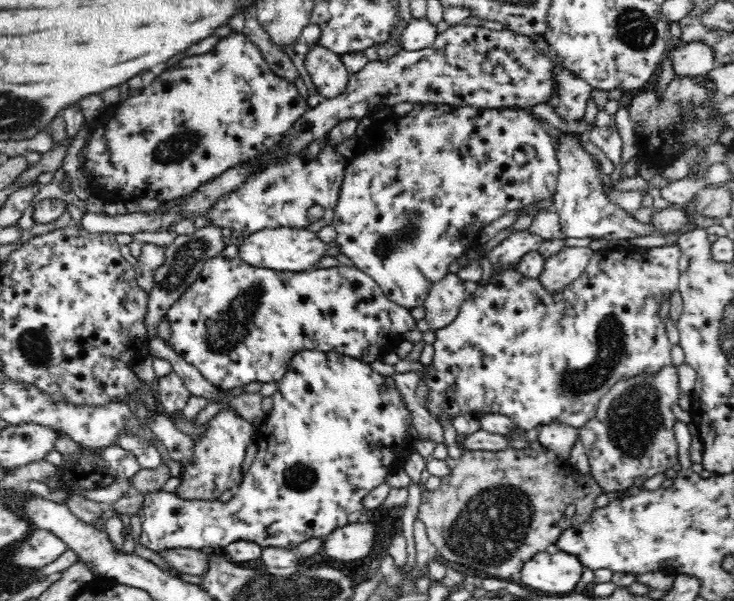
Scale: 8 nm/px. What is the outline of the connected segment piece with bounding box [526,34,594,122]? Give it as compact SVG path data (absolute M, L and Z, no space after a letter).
M528 34L526 35L530 41L532 41L532 45L534 45L534 49L536 49L536 53L540 53L548 59L552 60L552 79L554 79L554 92L552 92L552 96L550 96L550 100L546 103L546 105L552 107L554 113L558 114L564 122L574 122L574 120L580 120L580 118L584 118L584 113L586 112L586 104L588 104L588 98L590 98L591 92L594 90L583 78L578 78L569 68L566 68L563 65L562 59L557 55L557 52L548 44L548 41L545 39L545 36L538 34Z

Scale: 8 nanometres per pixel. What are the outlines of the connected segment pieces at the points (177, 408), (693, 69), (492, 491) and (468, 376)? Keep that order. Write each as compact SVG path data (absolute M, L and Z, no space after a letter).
M174 371L168 376L162 376L157 379L155 391L161 407L160 411L172 417L181 413L186 400L191 395L186 386L184 386L184 381Z
M692 41L683 47L671 47L669 51L675 74L703 76L716 66L715 50L702 41Z
M456 434L455 445L459 448L461 455L457 459L457 464L450 470L448 476L441 477L441 486L435 492L422 492L421 503L419 505L419 513L417 516L424 522L426 528L425 532L430 542L432 542L433 549L437 551L441 558L449 560L450 562L457 562L457 564L464 564L470 566L470 568L476 568L480 572L487 572L492 577L498 579L516 578L520 575L522 566L525 562L528 562L538 552L553 549L558 537L568 530L570 527L574 527L577 524L584 523L590 514L594 512L595 505L594 500L600 495L604 494L603 489L598 485L598 481L589 472L581 473L577 469L569 465L556 465L552 461L552 456L549 453L537 452L534 449L524 448L516 449L508 447L500 451L492 452L488 450L468 450L463 447L463 440L470 434Z
M678 246L650 248L650 250L636 248L626 252L626 256L620 256L618 252L614 252L614 256L608 256L608 250L606 250L606 256L604 256L604 251L597 252L592 256L580 278L576 282L572 282L562 294L556 295L549 294L538 279L531 280L522 276L517 268L506 270L506 272L493 273L488 284L479 284L477 291L462 303L454 322L435 331L436 342L433 346L436 354L434 354L434 362L429 365L426 374L426 383L430 387L428 395L429 412L435 417L448 416L450 419L460 412L472 412L478 419L482 414L496 413L506 415L512 419L515 426L522 427L526 431L534 428L534 426L539 428L541 425L554 422L566 424L575 429L584 426L596 416L599 400L614 384L636 375L655 375L665 366L672 365L671 350L673 345L666 335L666 325L659 312L663 301L668 301L671 295L679 290L681 272L678 270L678 261L680 256L681 251Z

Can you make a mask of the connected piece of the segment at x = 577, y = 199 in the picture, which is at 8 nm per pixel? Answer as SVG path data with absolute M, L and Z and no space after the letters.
M567 134L557 141L560 170L553 194L553 209L559 217L560 229L564 240L575 238L606 239L606 241L628 241L647 236L665 236L654 226L642 224L629 215L602 193L602 184L592 162L593 156L586 153L580 145L580 136Z

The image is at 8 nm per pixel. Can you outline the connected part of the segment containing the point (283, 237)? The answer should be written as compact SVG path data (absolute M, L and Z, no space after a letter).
M266 228L244 236L237 244L238 258L250 266L271 268L274 271L303 272L324 257L327 245L318 239L314 231L298 228Z

